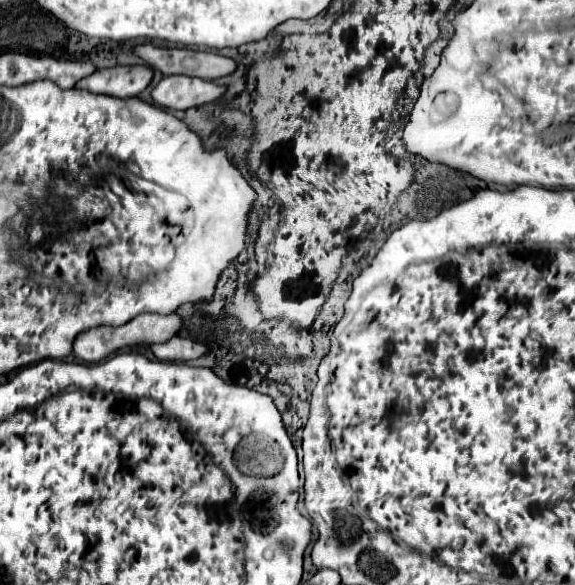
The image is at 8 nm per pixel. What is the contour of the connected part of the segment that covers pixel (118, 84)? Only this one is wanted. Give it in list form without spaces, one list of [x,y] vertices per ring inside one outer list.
[[[145,64],[141,66],[113,66],[97,70],[93,76],[77,82],[77,88],[107,94],[115,98],[129,98],[141,94],[153,78],[153,70]]]

